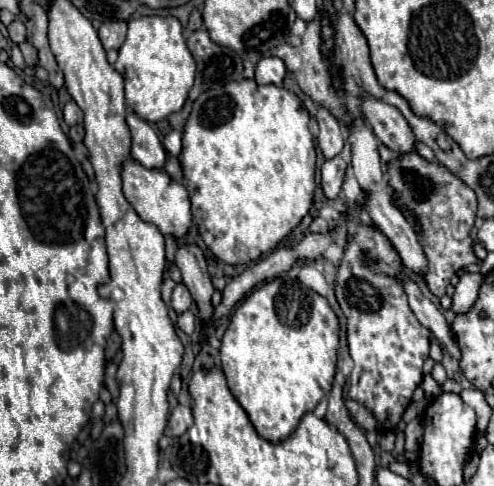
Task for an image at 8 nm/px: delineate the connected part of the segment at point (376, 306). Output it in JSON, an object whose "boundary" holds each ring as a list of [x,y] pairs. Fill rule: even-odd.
{"boundary":[[[359,221],[343,253],[335,289],[337,289],[337,301],[341,305],[341,311],[347,317],[347,341],[349,341],[351,357],[363,369],[359,377],[357,401],[365,405],[369,413],[375,417],[377,429],[389,429],[389,431],[397,429],[397,423],[401,421],[407,405],[411,403],[415,387],[423,379],[423,361],[429,357],[429,335],[431,335],[431,331],[423,327],[415,319],[413,311],[407,307],[407,295],[403,295],[403,287],[399,287],[395,279],[391,279],[395,271],[401,271],[401,259],[397,257],[397,251],[391,247],[387,237],[373,225]],[[363,251],[367,251],[373,259],[379,259],[379,263],[375,263],[373,267],[365,265]]]}

